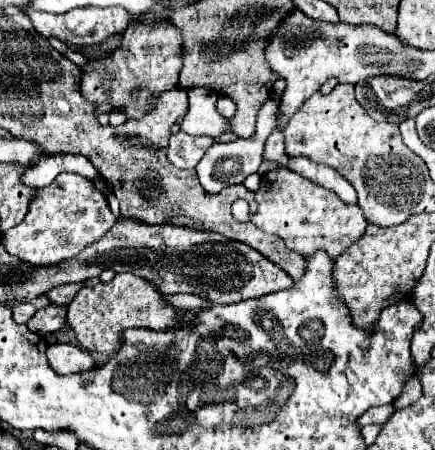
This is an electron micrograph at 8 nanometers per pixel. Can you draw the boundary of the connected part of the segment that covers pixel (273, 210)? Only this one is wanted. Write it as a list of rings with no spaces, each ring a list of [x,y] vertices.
[[[279,167],[269,171],[269,175],[261,177],[261,185],[255,191],[257,213],[251,221],[265,233],[277,235],[285,241],[285,245],[303,257],[313,255],[313,251],[323,249],[329,259],[337,261],[345,247],[351,247],[361,235],[365,235],[367,221],[361,215],[361,207],[357,203],[341,203],[333,191],[325,191],[325,187],[317,187],[317,183],[309,183],[309,179],[297,175],[287,167]]]

